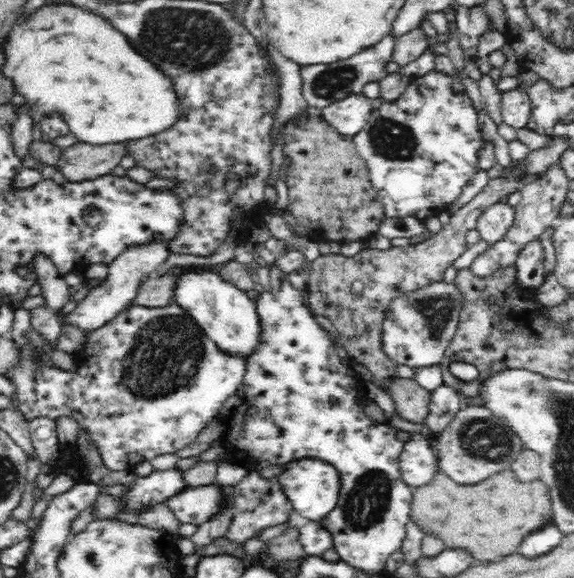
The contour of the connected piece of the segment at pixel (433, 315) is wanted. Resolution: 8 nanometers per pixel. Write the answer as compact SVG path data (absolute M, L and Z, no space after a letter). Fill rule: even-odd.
M441 281L402 296L392 302L389 317L384 321L382 334L385 353L396 364L407 365L415 370L438 367L457 330L459 292L453 282Z

